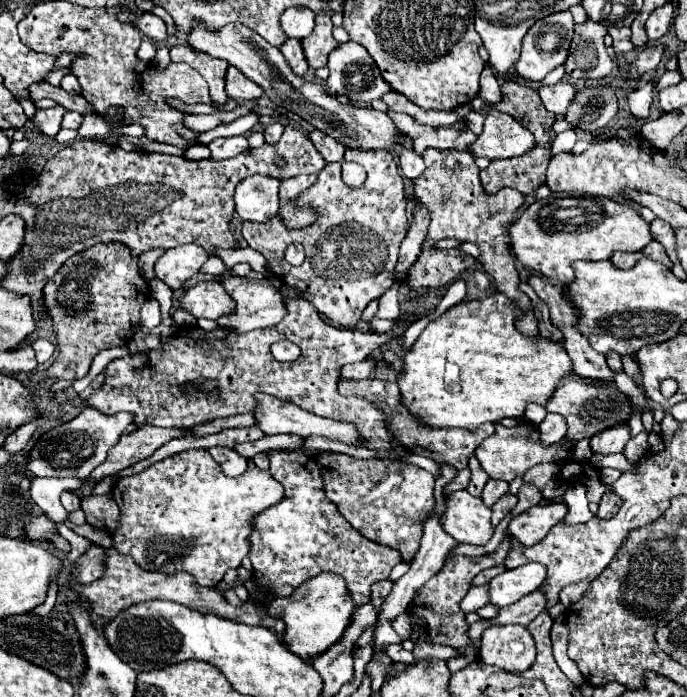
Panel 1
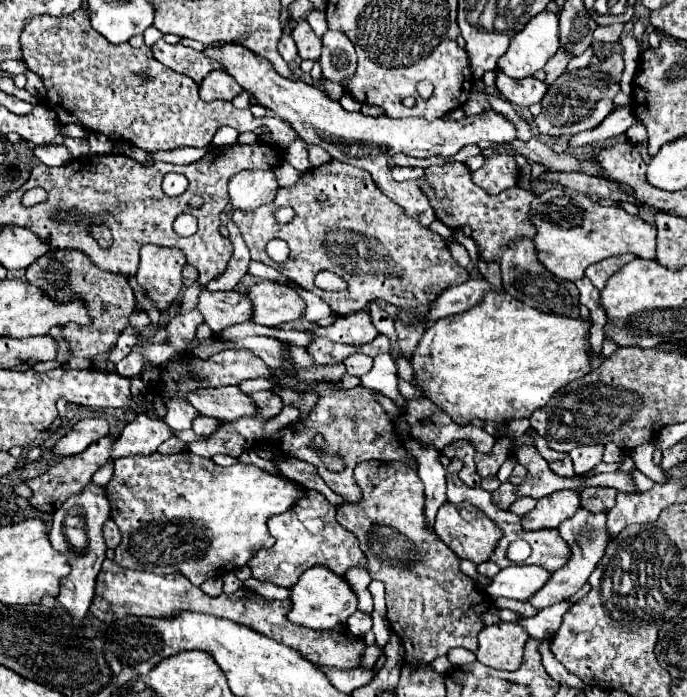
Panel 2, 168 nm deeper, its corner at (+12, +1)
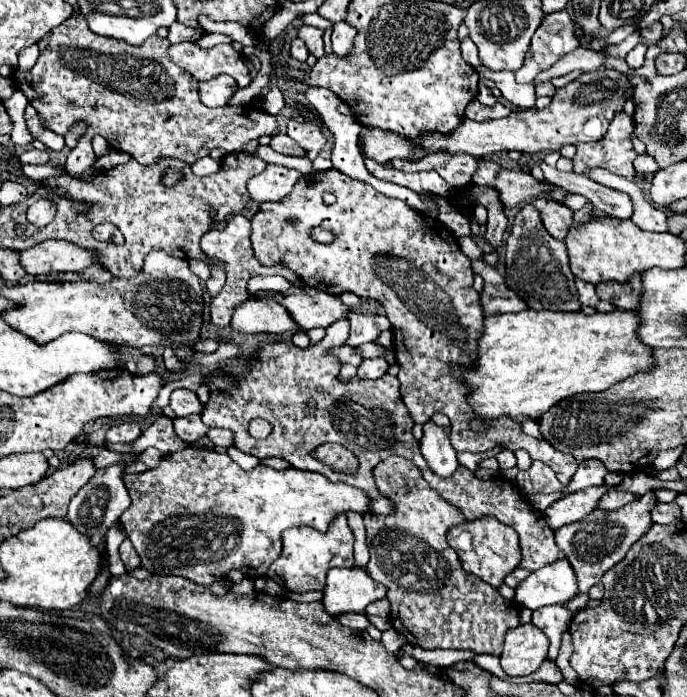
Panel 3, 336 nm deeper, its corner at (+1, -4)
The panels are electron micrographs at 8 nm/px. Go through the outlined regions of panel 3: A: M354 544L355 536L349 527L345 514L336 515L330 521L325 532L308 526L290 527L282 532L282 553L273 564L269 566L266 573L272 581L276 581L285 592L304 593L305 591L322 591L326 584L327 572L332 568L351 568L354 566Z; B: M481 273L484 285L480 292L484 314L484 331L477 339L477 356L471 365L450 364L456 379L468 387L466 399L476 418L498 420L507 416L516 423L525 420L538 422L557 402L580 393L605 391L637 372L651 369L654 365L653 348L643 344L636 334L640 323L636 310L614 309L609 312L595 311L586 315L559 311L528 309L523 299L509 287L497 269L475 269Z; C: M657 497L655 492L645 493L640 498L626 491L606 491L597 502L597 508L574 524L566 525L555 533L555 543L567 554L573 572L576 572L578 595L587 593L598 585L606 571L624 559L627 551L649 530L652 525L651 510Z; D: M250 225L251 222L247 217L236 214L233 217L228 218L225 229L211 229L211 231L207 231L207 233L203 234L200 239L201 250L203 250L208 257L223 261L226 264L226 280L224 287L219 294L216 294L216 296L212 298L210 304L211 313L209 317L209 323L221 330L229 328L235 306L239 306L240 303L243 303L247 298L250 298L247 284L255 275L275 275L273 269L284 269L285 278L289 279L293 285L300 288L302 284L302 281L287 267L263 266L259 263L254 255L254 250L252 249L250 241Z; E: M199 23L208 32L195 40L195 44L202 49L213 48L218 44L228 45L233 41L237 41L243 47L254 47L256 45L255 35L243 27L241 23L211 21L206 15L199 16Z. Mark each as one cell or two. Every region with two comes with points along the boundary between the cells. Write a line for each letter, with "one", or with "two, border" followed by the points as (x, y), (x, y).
A: one
B: two, border (527, 309), (505, 312), (484, 316)
C: two, border (635, 498), (614, 510), (597, 508)
D: one
E: two, border (208, 33), (220, 32), (228, 35), (233, 40)

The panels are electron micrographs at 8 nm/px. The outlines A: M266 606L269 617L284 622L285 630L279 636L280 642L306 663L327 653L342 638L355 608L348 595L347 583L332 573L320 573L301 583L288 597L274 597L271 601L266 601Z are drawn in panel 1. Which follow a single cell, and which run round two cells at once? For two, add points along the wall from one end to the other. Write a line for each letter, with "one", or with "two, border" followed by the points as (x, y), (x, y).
A: one

